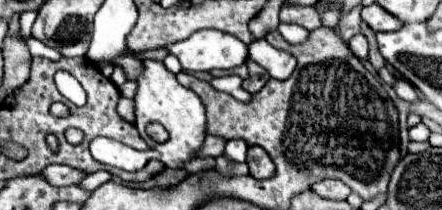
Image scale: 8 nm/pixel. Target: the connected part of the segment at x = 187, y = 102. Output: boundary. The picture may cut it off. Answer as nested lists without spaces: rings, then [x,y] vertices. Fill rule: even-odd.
[[[144,59],[142,61],[142,73],[136,79],[138,89],[136,89],[136,97],[134,97],[134,115],[136,115],[136,129],[142,135],[142,139],[148,143],[148,149],[142,153],[144,159],[138,161],[136,169],[142,169],[151,159],[162,161],[166,167],[178,169],[182,165],[182,161],[194,159],[196,151],[202,147],[204,137],[206,137],[206,115],[204,115],[204,105],[200,101],[200,97],[182,87],[176,81],[176,75],[170,73],[162,61],[154,61],[154,59]],[[150,121],[158,121],[164,125],[164,129],[170,133],[170,139],[166,143],[156,143],[146,135],[146,125]]]

